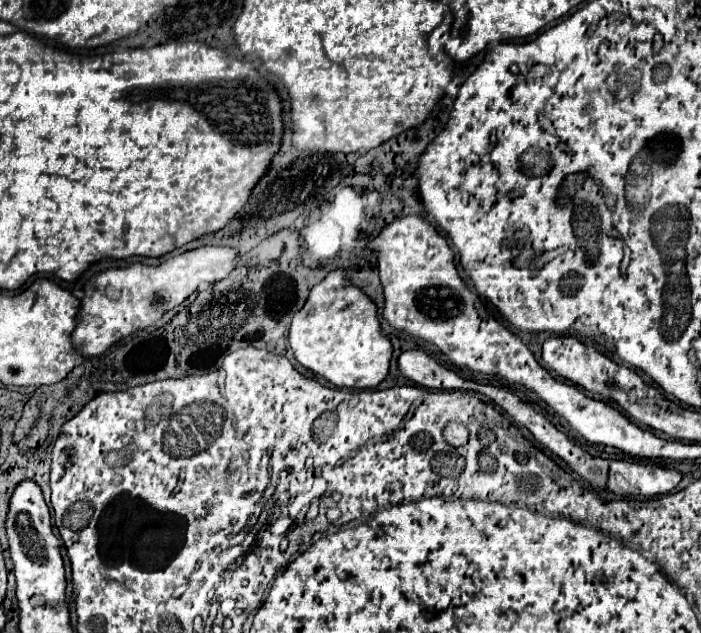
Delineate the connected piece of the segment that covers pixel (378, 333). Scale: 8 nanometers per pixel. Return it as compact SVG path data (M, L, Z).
M342 270L330 272L310 290L304 308L292 318L290 346L304 368L336 388L376 388L390 370L392 344L382 334L378 308L358 286L344 278Z

